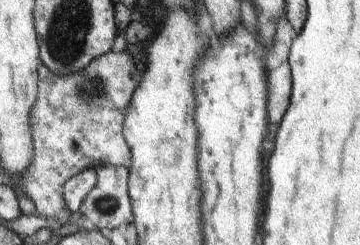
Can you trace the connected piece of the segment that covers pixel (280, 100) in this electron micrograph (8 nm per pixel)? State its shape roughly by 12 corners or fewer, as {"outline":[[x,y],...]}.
{"outline":[[288,61],[268,71],[268,123],[280,123],[290,105]]}

